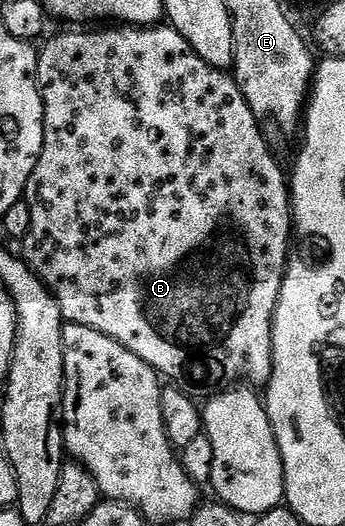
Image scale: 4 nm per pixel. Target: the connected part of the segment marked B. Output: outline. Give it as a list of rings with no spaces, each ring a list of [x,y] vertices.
[[[120,24],[112,28],[116,30],[96,29],[100,28],[65,29],[68,30],[65,34],[56,34],[44,47],[41,45],[36,56],[36,87],[40,90],[42,104],[44,105],[44,143],[42,144],[42,152],[38,156],[38,164],[26,184],[22,199],[30,208],[30,232],[22,239],[22,246],[24,246],[22,257],[28,263],[28,267],[41,278],[48,291],[54,296],[65,323],[82,328],[94,328],[94,332],[102,332],[106,336],[110,336],[110,340],[114,340],[118,344],[122,344],[122,348],[134,352],[134,356],[138,356],[138,360],[146,360],[146,364],[150,364],[150,368],[155,370],[157,375],[163,376],[165,379],[167,379],[166,377],[177,378],[180,382],[193,382],[194,385],[201,386],[204,390],[212,390],[208,392],[223,392],[229,388],[239,387],[241,384],[247,384],[252,388],[267,387],[272,375],[272,321],[282,288],[284,271],[288,269],[290,261],[288,236],[292,236],[294,232],[290,182],[286,177],[285,167],[283,170],[276,163],[276,158],[272,155],[272,150],[268,147],[263,132],[260,131],[261,119],[257,118],[250,108],[250,104],[246,104],[246,96],[242,96],[235,77],[228,70],[219,70],[210,64],[206,64],[206,60],[202,60],[202,56],[198,56],[198,52],[194,52],[194,48],[190,48],[186,36],[179,34],[170,24],[157,24],[155,26]]]

